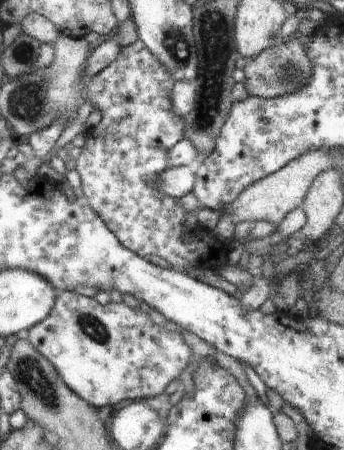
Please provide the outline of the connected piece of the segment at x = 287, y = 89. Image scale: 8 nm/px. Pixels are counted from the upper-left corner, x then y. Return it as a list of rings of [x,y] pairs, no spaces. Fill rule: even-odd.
[[[294,34],[251,57],[249,65],[244,69],[245,79],[242,82],[249,96],[273,99],[299,93],[299,89],[304,89],[313,75],[313,65],[305,53],[305,46]]]

